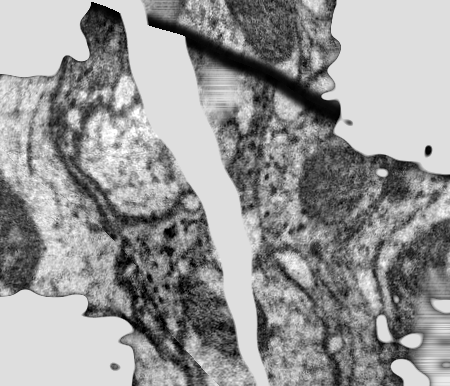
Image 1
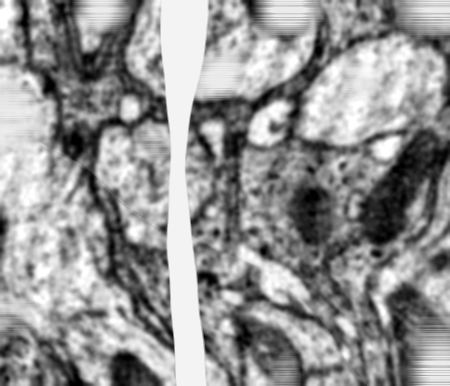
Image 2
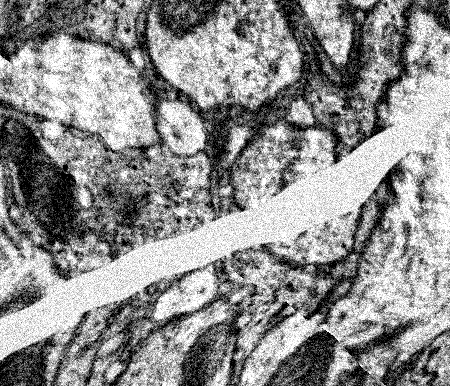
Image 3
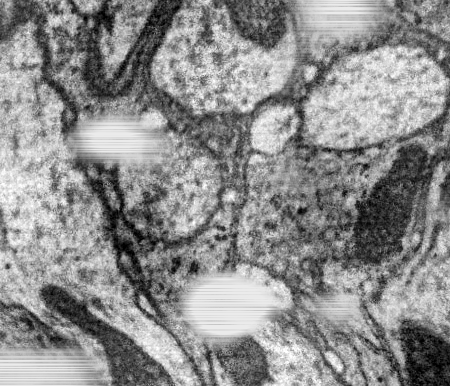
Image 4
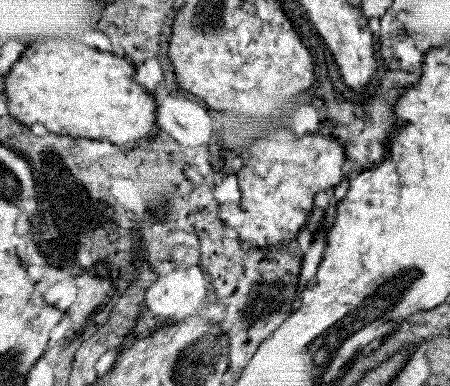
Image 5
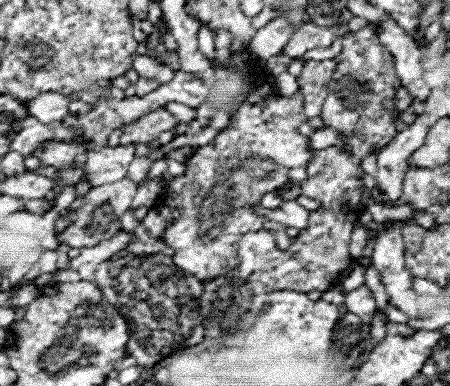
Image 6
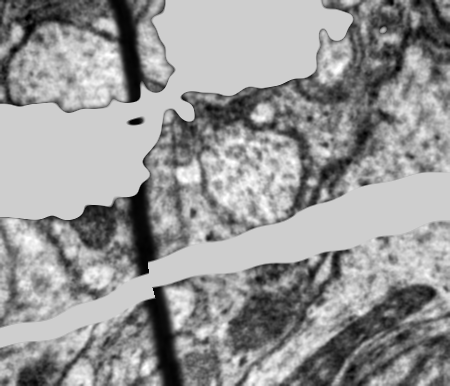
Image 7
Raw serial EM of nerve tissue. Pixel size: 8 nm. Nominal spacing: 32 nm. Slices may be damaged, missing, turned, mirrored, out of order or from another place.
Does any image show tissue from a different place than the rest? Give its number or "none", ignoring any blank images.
6

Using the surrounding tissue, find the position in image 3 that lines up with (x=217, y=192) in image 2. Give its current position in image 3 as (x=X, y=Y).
(x=231, y=196)

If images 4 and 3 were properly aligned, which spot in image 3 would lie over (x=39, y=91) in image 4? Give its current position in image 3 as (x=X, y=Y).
(x=414, y=89)

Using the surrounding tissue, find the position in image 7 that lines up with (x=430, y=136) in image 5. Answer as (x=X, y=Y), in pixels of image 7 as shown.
(x=405, y=131)

